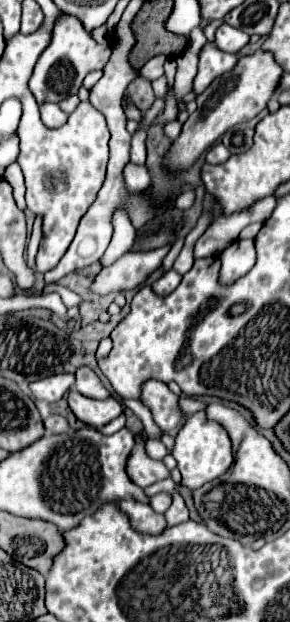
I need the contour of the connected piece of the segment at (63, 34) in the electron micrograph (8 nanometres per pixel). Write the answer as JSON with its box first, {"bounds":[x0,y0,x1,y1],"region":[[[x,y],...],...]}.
{"bounds":[28,16,110,104],"region":[[[60,16],[54,26],[48,48],[42,52],[42,56],[38,58],[38,62],[34,66],[34,74],[28,84],[30,92],[34,94],[38,104],[62,102],[68,96],[78,94],[84,76],[92,70],[102,70],[108,56],[110,56],[110,46],[96,44],[90,38],[90,34],[82,28],[80,20],[74,20],[74,16]]]}

